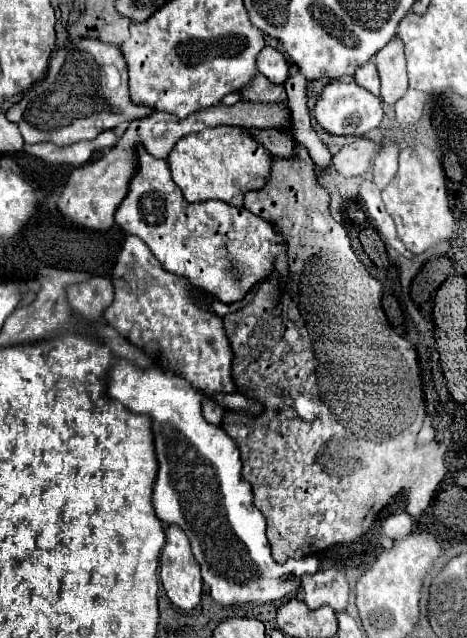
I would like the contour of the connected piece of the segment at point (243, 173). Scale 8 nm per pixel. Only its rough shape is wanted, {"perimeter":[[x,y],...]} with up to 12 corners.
{"perimeter":[[249,128],[181,138],[167,162],[185,200],[241,204],[273,154]]}

